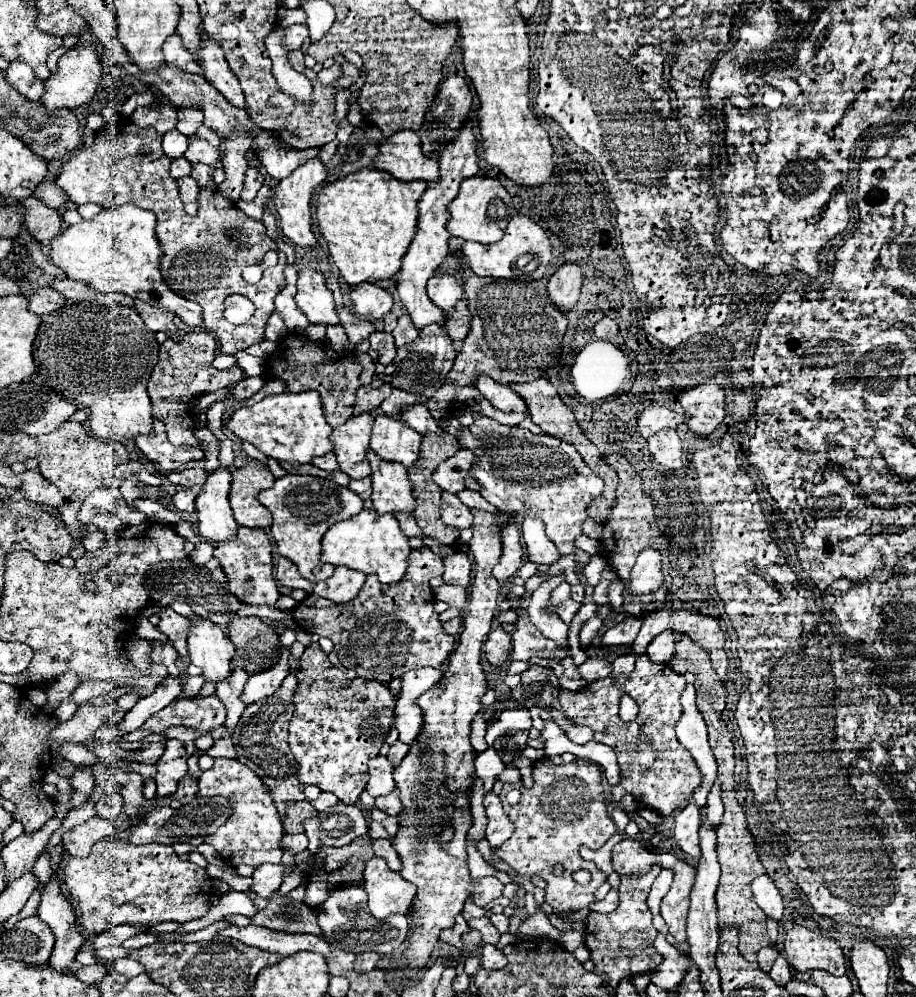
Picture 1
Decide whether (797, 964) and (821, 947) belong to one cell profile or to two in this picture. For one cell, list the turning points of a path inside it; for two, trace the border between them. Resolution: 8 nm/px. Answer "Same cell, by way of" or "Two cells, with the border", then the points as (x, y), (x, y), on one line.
Same cell, by way of (807, 947)

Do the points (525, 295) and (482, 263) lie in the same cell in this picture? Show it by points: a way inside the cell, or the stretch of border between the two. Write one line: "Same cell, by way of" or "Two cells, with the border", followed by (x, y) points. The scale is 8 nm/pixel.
Two cells, with the border (463, 241), (462, 252), (465, 254), (465, 257), (468, 257), (470, 268), (476, 276), (530, 282)

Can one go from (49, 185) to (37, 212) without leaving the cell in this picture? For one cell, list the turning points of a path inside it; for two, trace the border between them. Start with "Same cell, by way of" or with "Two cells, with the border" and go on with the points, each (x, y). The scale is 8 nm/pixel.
Two cells, with the border (34, 195), (36, 198), (38, 198), (38, 200), (41, 200), (44, 204), (47, 204), (50, 208), (62, 211)

